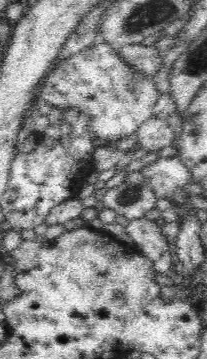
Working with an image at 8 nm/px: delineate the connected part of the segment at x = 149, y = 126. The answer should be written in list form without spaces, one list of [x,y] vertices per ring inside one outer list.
[[[155,114],[144,120],[135,132],[135,138],[146,150],[160,150],[164,146],[173,145],[177,132],[174,131],[166,119]]]

